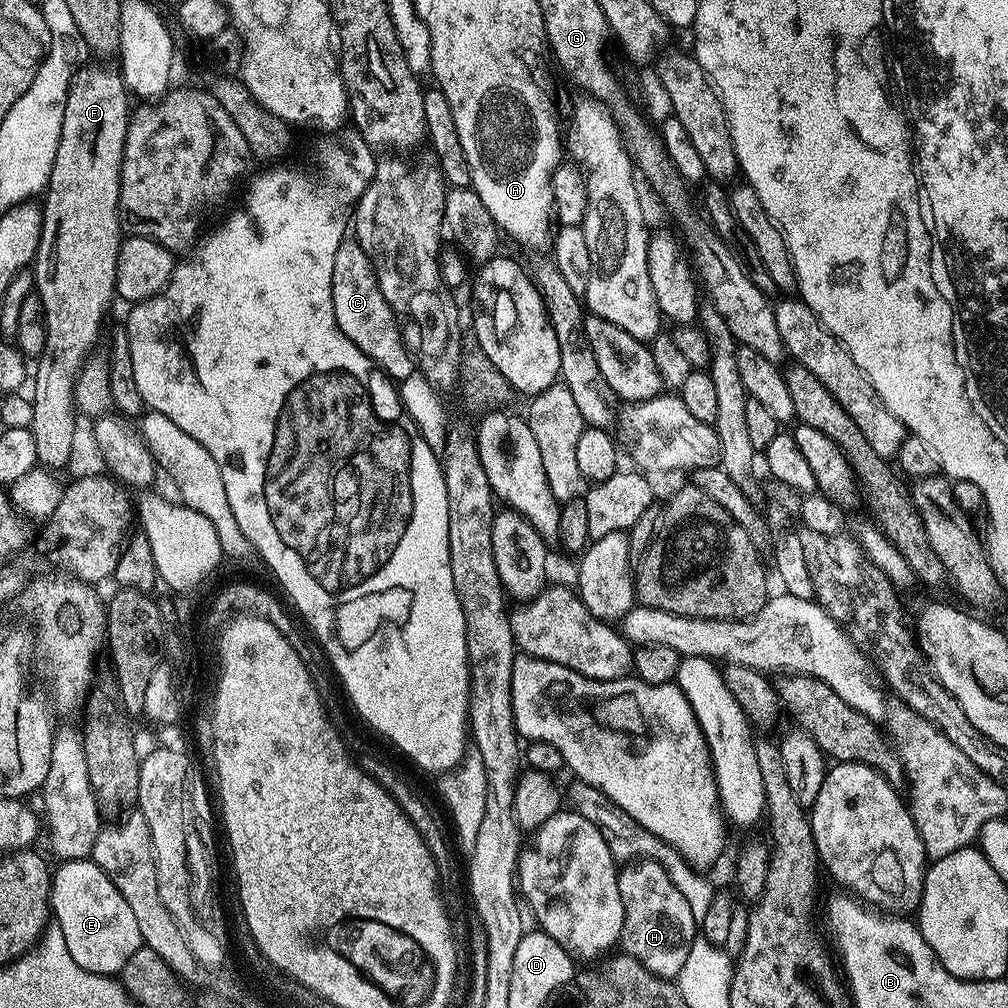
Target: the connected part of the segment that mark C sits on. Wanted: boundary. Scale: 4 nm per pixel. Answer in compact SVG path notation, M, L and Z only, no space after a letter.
M344 239L338 246L338 254L334 254L332 297L334 318L342 334L346 334L346 338L350 338L358 350L365 352L375 367L396 382L413 375L414 357L403 342L401 325L394 319L392 307L386 298L382 298L382 290L376 281L376 269L355 239Z

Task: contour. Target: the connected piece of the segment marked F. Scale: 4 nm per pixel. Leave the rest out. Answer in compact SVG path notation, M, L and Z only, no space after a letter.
M90 66L77 70L73 80L69 82L62 114L62 134L58 138L58 150L54 154L48 187L42 196L44 221L34 261L34 290L42 298L44 353L41 354L40 361L34 364L36 389L30 393L33 406L31 430L37 461L51 470L66 467L72 456L72 443L76 440L76 416L78 417L74 401L75 381L89 355L88 350L100 334L104 311L107 310L108 303L114 300L116 291L116 263L122 239L120 167L130 115L128 100L130 101L130 93L125 88L124 77L119 71L111 72L108 68Z

